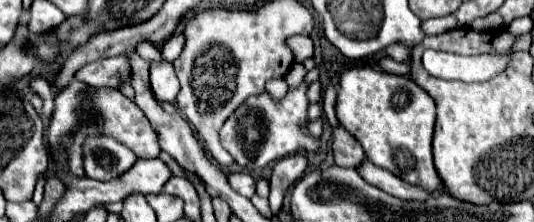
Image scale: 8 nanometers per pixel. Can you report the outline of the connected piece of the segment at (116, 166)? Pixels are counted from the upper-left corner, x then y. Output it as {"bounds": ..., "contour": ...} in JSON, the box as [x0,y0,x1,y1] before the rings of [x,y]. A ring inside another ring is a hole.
{"bounds":[84,137,136,181],"contour":[[[100,137],[100,139],[88,139],[84,143],[84,169],[90,179],[108,181],[116,179],[116,175],[122,175],[136,163],[136,155],[124,147],[122,143]]]}

